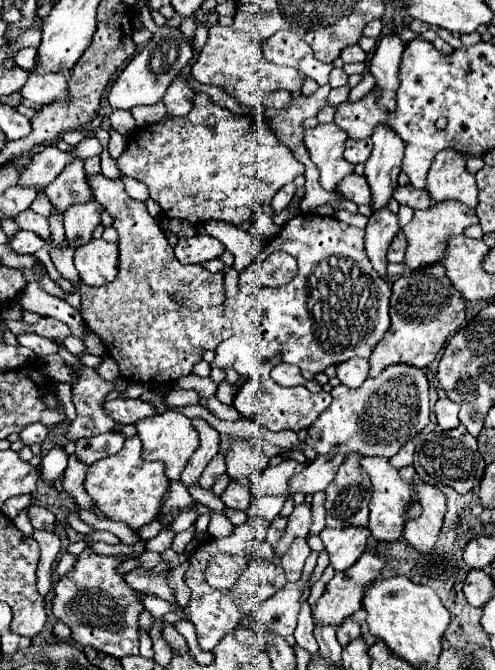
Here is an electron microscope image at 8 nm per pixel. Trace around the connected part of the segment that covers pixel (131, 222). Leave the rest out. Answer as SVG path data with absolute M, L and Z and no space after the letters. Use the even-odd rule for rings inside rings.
M103 174L87 176L93 198L103 204L103 208L113 216L115 230L119 232L119 276L113 284L105 288L91 288L81 284L81 316L87 326L99 334L111 358L117 360L121 376L129 382L141 384L175 384L179 378L191 374L193 366L201 362L201 354L209 348L217 348L227 336L223 336L223 272L211 274L201 264L185 266L181 264L155 218L149 216L143 202L133 200L121 180L111 180ZM173 292L185 300L185 304L177 304L173 300Z

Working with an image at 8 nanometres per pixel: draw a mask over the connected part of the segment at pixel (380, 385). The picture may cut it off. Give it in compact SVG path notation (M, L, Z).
M407 364L389 366L355 390L339 384L331 390L331 398L331 406L309 426L305 438L305 444L327 460L335 456L335 448L343 456L359 452L361 456L391 458L429 424L429 382L425 370L409 368Z

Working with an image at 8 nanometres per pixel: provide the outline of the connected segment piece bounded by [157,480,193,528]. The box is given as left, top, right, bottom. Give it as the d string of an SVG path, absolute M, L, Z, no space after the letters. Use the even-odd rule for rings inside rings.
M181 480L179 482L171 482L169 484L169 490L163 496L163 504L159 508L159 518L157 520L161 522L161 528L169 528L169 524L173 522L173 518L171 518L171 512L173 510L183 510L191 502L193 502L193 498L187 492L185 484Z

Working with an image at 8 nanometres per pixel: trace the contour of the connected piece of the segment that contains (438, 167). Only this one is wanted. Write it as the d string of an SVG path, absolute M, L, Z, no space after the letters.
M439 152L437 160L433 162L429 176L427 176L427 192L433 202L445 202L445 200L457 200L475 210L477 206L477 184L475 178L465 168L465 156L457 156L455 152Z

